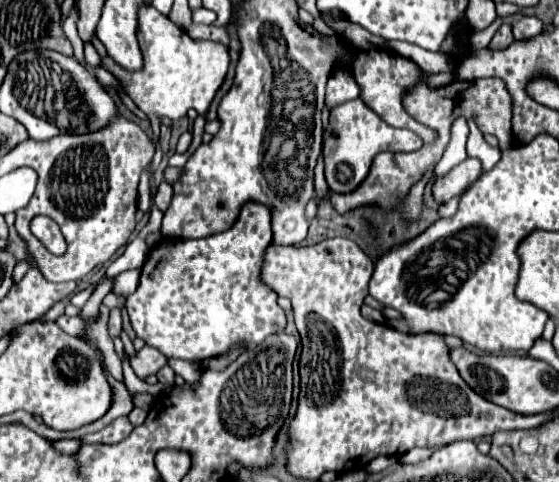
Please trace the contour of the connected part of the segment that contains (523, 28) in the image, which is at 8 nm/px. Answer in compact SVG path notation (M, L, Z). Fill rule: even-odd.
M522 16L512 24L512 32L516 40L536 36L540 30L542 30L542 20L538 20L536 16Z

